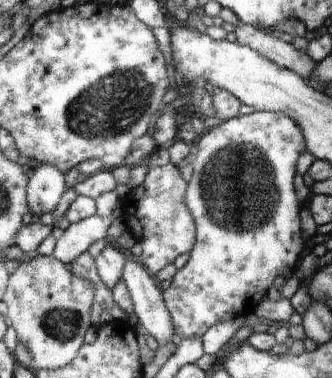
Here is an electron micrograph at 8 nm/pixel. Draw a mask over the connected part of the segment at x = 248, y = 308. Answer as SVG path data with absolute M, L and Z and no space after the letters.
M261 110L221 122L197 138L197 154L185 199L197 224L197 241L187 263L177 270L170 286L162 292L174 329L181 338L203 337L219 321L244 318L257 311L277 275L292 277L291 269L303 251L293 179L295 163L305 151L305 138L293 116Z

